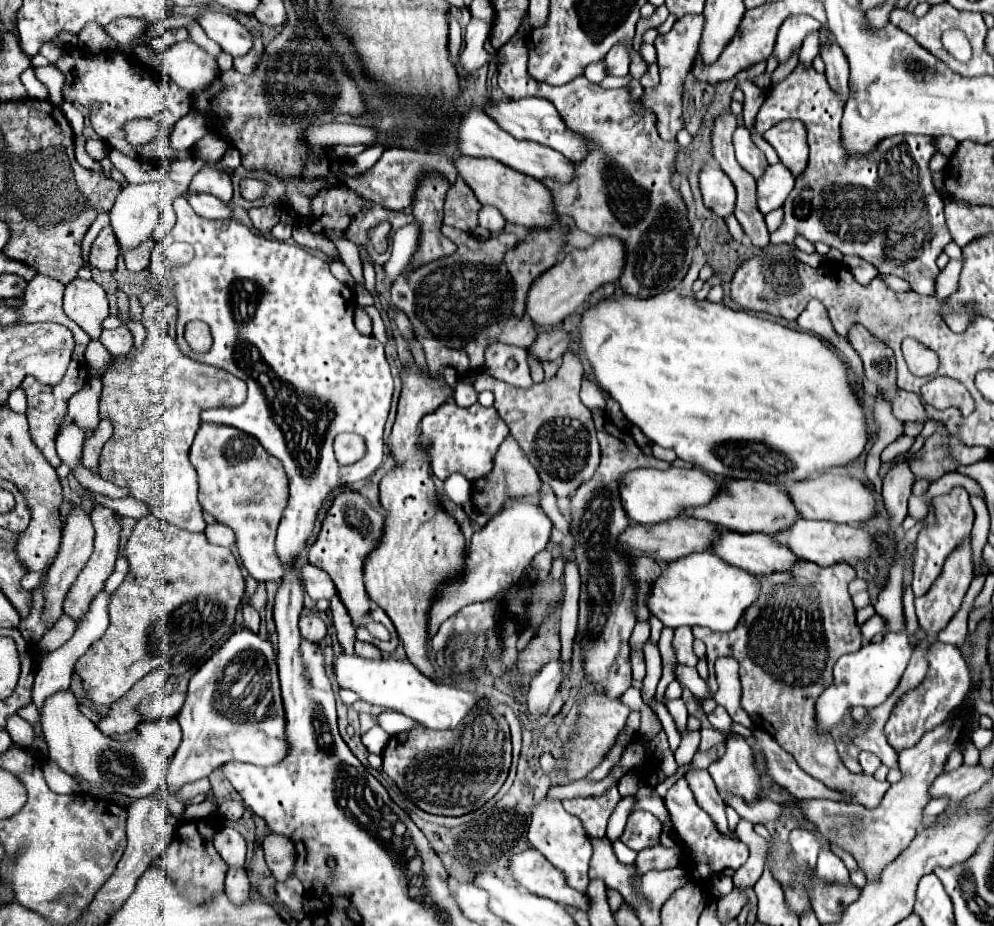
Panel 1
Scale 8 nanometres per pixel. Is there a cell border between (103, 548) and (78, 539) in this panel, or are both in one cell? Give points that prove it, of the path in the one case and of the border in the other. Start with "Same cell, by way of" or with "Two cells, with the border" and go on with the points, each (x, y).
Two cells, with the border (63, 612), (64, 601), (94, 550), (95, 529), (92, 525), (90, 514)

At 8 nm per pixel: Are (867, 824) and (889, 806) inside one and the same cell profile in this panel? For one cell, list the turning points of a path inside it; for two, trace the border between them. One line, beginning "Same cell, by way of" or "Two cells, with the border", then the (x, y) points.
Same cell, by way of (890, 830)

